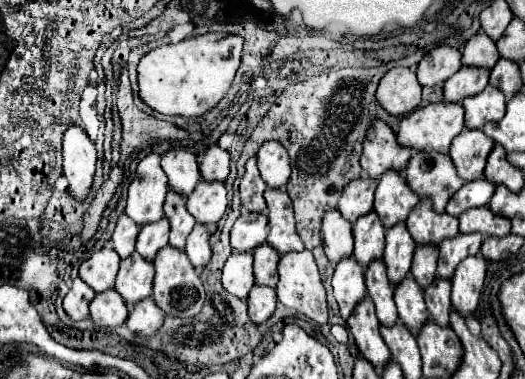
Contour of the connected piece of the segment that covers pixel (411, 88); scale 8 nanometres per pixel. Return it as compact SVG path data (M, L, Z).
M410 68L388 70L376 90L378 104L392 116L406 116L420 106L422 86Z

